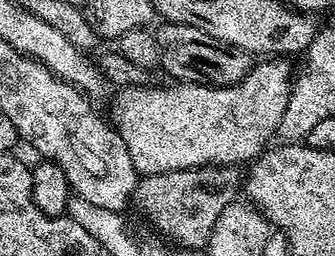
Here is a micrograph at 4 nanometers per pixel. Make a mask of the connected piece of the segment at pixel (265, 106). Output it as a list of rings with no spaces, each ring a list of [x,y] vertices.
[[[264,59],[253,64],[243,81],[236,85],[194,85],[168,83],[165,89],[153,87],[124,87],[112,105],[114,128],[120,132],[130,151],[137,174],[166,173],[179,169],[199,169],[202,165],[243,166],[265,152],[268,140],[277,136],[282,111],[286,109],[288,93],[292,90],[294,69],[284,59]]]

